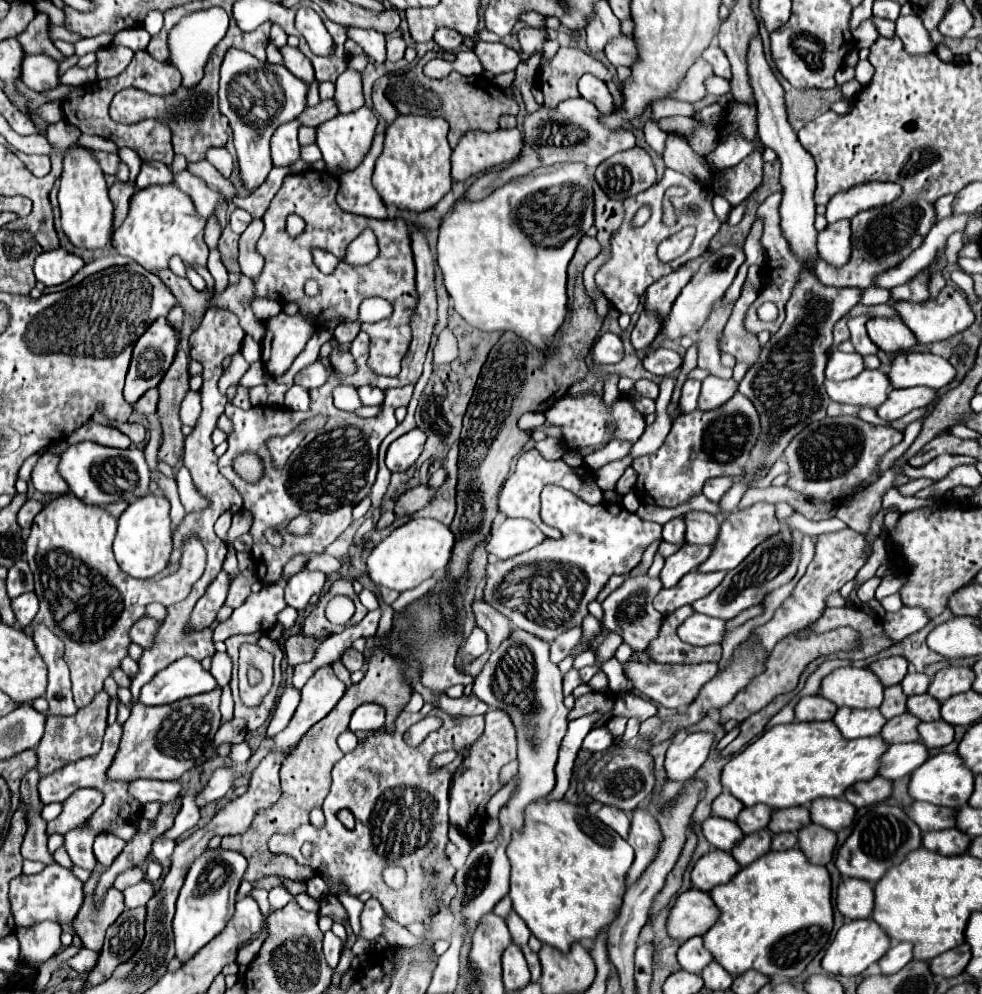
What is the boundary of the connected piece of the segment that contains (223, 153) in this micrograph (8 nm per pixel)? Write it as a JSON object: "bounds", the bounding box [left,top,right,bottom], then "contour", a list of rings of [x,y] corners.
{"bounds":[207,148,233,178],"contour":[[[209,148],[209,150],[207,150],[207,160],[209,160],[225,178],[231,176],[233,158],[231,158],[231,154],[229,154],[225,148]]]}

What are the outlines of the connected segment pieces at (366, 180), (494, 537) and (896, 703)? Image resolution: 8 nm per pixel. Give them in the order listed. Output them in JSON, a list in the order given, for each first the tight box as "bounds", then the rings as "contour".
[{"bounds":[337,120,387,218],"contour":[[[381,120],[379,130],[373,138],[371,150],[367,152],[363,162],[355,170],[351,170],[339,178],[337,204],[341,206],[341,210],[347,210],[347,212],[359,214],[359,216],[367,216],[367,218],[387,218],[385,204],[383,204],[381,196],[377,194],[377,190],[371,182],[375,160],[383,148],[385,126],[387,124]]]},{"bounds":[485,518,545,560],"contour":[[[505,518],[499,526],[491,530],[485,550],[501,560],[521,554],[533,546],[537,546],[545,534],[535,528],[531,520],[525,518]]]},{"bounds":[879,684,907,720],"contour":[[[899,684],[897,686],[889,686],[889,688],[885,688],[885,698],[883,698],[883,704],[879,706],[879,710],[881,710],[881,714],[887,720],[895,718],[895,716],[907,712],[905,700],[907,700],[907,696],[903,694],[903,690],[901,690]]]}]

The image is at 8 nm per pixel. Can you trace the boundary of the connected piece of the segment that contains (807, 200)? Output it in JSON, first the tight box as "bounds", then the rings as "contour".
{"bounds":[749,38,817,262],"contour":[[[753,38],[749,44],[749,78],[751,86],[755,92],[757,100],[757,134],[761,142],[767,148],[773,148],[781,160],[781,184],[783,184],[783,200],[781,200],[781,224],[783,224],[783,236],[791,244],[797,256],[801,256],[805,262],[807,258],[817,256],[817,230],[813,226],[815,222],[815,160],[811,158],[809,152],[799,144],[797,134],[793,132],[791,124],[787,122],[787,112],[785,112],[785,102],[783,102],[783,88],[777,82],[775,74],[771,72],[771,66],[765,60],[761,38]]]}

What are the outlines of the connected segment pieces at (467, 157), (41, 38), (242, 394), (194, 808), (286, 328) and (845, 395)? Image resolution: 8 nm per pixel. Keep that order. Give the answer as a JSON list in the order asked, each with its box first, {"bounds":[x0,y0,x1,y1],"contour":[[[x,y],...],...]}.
[{"bounds":[451,128,523,180],"contour":[[[517,128],[495,132],[467,132],[451,154],[453,180],[465,180],[471,174],[485,172],[491,166],[511,162],[519,156],[523,138]]]},{"bounds":[17,14,63,60],"contour":[[[37,14],[33,22],[29,22],[29,26],[17,36],[19,44],[23,46],[25,54],[37,54],[43,52],[55,60],[63,60],[61,52],[53,46],[53,42],[47,38],[47,26],[49,26],[49,18],[47,14]]]},{"bounds":[231,386,251,410],"contour":[[[237,386],[237,394],[235,394],[235,398],[231,400],[231,404],[233,404],[233,406],[237,406],[237,408],[243,408],[243,410],[251,408],[251,402],[249,402],[247,388],[243,388],[243,386]]]},{"bounds":[163,766,201,840],"contour":[[[201,766],[191,770],[191,780],[189,780],[189,790],[183,796],[183,804],[181,804],[181,812],[175,818],[175,826],[171,830],[167,830],[163,834],[163,838],[169,840],[177,840],[183,832],[187,832],[189,828],[193,828],[199,822],[199,806],[197,806],[197,794],[199,794],[199,776],[201,776]]]},{"bounds":[263,314,313,376],"contour":[[[279,314],[265,322],[267,338],[263,342],[263,362],[271,376],[283,376],[293,360],[303,352],[305,344],[313,336],[313,326],[301,316]]]},{"bounds":[825,370,889,408],"contour":[[[863,370],[859,376],[843,382],[825,380],[825,390],[833,402],[879,408],[887,400],[889,378],[881,370]]]}]

